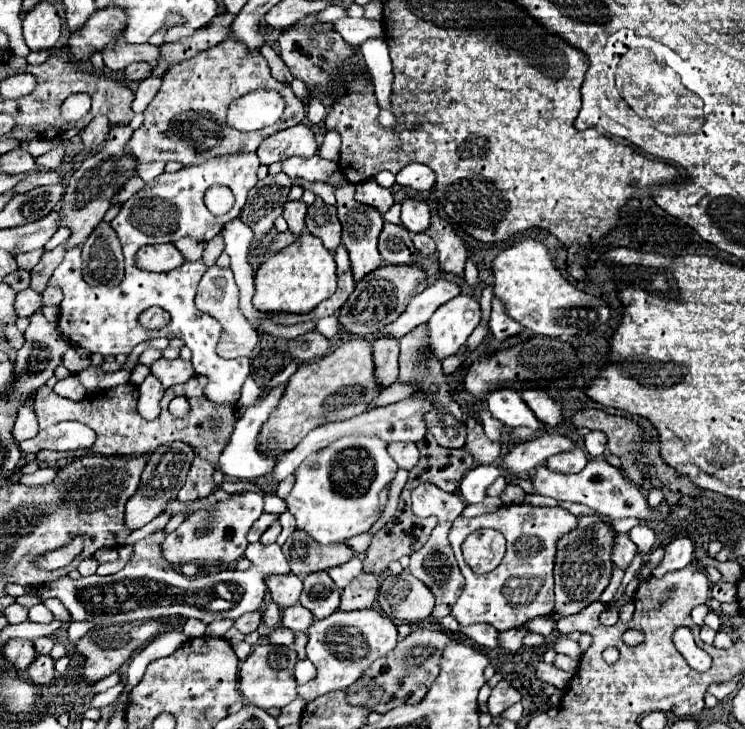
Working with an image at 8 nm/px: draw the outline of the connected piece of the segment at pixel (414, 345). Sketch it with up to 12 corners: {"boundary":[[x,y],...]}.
{"boundary":[[428,324],[400,338],[398,382],[418,386],[428,432],[462,448],[466,424],[430,352]]}

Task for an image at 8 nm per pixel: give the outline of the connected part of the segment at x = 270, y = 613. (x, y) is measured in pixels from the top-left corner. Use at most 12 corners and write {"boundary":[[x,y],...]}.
{"boundary":[[274,602],[266,606],[262,620],[270,628],[282,622],[280,608]]}

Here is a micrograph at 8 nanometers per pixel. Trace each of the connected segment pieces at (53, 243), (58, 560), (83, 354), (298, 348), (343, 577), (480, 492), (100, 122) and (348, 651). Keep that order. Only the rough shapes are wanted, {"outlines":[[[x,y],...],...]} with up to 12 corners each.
{"outlines":[[[62,226],[52,240],[46,250],[54,250],[58,244],[70,238],[70,228]],[[82,540],[48,552],[40,568],[62,568],[70,564],[82,548]],[[72,346],[64,354],[64,364],[72,374],[88,368],[90,354]],[[316,330],[288,342],[296,360],[322,358],[330,342]],[[352,558],[328,574],[342,590],[350,580],[362,574],[362,560]],[[474,466],[460,484],[468,504],[482,502],[496,478],[508,476],[498,466]],[[104,116],[92,118],[82,130],[88,150],[100,146],[110,132]],[[372,608],[338,610],[308,630],[318,668],[310,702],[352,686],[394,650],[396,624]]]}

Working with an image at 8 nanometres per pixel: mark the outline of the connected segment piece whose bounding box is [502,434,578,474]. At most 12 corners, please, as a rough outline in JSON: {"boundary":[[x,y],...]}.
{"boundary":[[540,434],[514,446],[502,460],[512,474],[530,472],[578,444]]}

